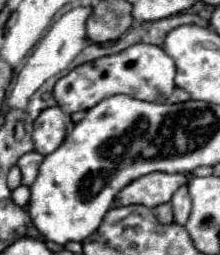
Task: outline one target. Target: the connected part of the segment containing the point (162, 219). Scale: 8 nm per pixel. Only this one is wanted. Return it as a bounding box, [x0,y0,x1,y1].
[152,202,172,224]

